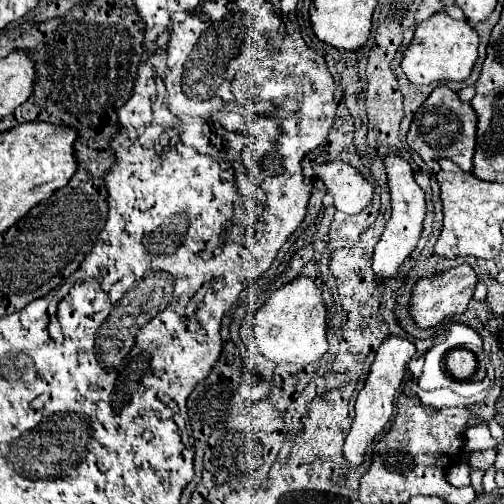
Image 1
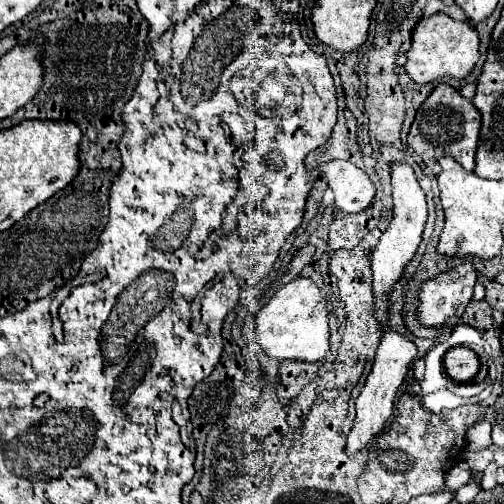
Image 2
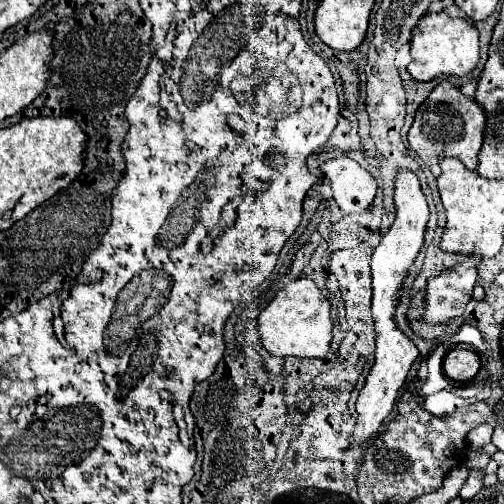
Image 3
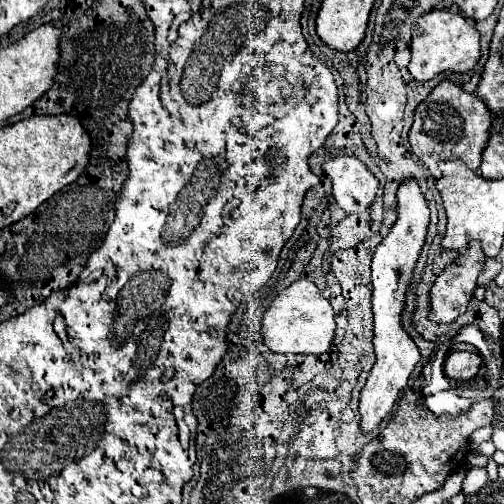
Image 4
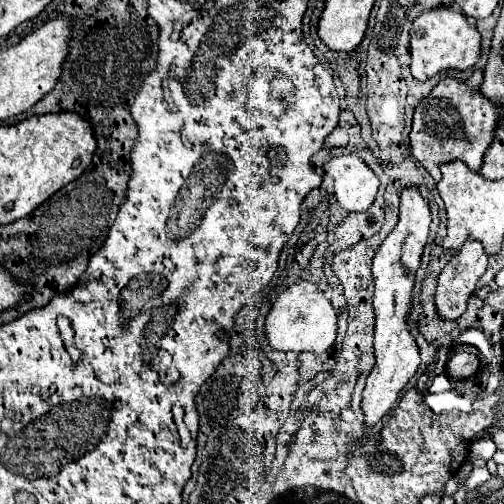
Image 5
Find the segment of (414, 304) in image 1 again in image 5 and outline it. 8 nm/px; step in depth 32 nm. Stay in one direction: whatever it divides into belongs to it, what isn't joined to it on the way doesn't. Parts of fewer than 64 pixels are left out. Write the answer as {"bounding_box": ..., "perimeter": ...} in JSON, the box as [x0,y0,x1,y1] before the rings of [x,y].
{"bounding_box":[434,244,488,320],"perimeter":[[[478,244],[478,254],[474,254],[472,260],[462,260],[462,268],[456,268],[456,262],[458,260],[450,260],[438,276],[434,304],[440,320],[456,320],[464,314],[466,302],[470,294],[474,294],[476,282],[488,266],[488,256],[482,244]]]}

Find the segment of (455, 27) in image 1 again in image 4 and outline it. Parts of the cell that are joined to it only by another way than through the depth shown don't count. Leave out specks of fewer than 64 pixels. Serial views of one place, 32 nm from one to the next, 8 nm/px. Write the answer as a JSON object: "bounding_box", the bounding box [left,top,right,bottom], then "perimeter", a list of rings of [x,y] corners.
{"bounding_box":[408,10,480,82],"perimeter":[[[430,10],[420,20],[416,20],[412,28],[410,52],[412,60],[408,64],[408,72],[414,80],[426,82],[442,72],[456,72],[466,74],[472,70],[480,58],[480,34],[478,30],[462,16],[454,16],[448,10]]]}

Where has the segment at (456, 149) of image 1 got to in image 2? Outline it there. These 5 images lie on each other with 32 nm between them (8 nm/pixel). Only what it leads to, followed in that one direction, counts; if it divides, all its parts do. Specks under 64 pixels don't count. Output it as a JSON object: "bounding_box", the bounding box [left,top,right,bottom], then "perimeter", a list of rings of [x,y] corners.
{"bounding_box":[408,84,480,174],"perimeter":[[[438,84],[434,92],[424,100],[418,108],[412,128],[408,132],[408,146],[424,160],[434,174],[440,172],[438,160],[442,156],[454,158],[464,170],[474,170],[474,158],[478,148],[478,134],[480,134],[480,112],[472,106],[470,100],[462,98],[458,90],[448,84]]]}

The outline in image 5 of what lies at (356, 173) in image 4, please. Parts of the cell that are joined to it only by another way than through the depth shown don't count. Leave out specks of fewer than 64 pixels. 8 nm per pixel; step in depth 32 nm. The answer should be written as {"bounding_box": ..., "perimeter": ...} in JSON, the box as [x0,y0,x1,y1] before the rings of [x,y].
{"bounding_box":[324,154,380,212],"perimeter":[[[348,154],[324,164],[326,174],[334,178],[334,196],[348,212],[364,212],[372,206],[380,180],[362,158]]]}

